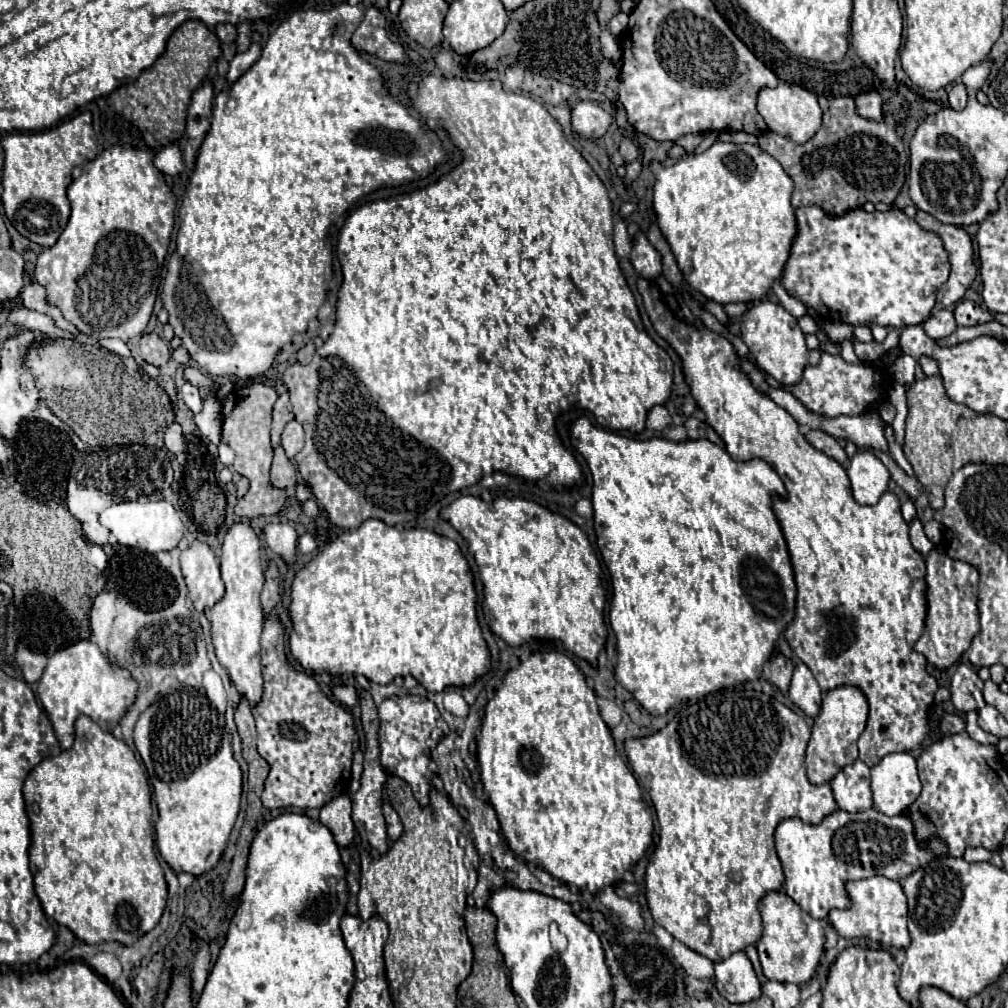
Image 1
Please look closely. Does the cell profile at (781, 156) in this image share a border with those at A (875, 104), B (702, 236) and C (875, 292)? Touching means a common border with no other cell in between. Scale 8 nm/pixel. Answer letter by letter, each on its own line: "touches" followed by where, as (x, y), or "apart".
A: touches (865, 117)
B: touches (784, 171)
C: touches (826, 212)

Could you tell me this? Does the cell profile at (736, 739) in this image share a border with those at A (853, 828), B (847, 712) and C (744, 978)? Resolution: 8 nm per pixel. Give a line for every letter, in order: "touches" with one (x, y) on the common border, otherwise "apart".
A: touches (774, 842)
B: touches (805, 764)
C: touches (729, 956)

